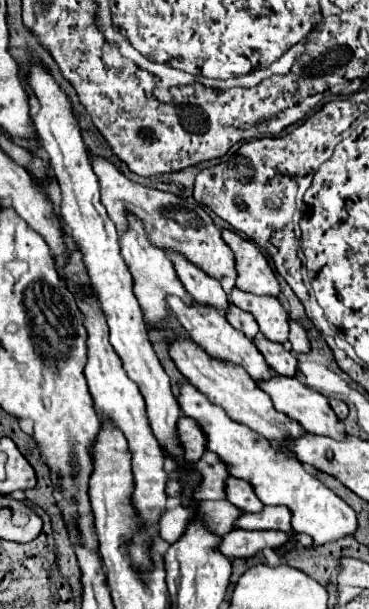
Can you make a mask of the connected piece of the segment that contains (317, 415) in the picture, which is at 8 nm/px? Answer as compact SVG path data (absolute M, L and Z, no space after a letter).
M272 375L270 379L262 379L260 383L256 381L256 385L270 395L270 399L274 401L276 411L288 415L290 419L298 421L306 431L316 433L316 435L328 435L332 439L342 439L342 435L346 435L344 431L338 431L338 419L332 411L332 407L328 405L328 397L324 397L322 393L306 387L304 383L300 383L294 377L284 377L284 375Z

